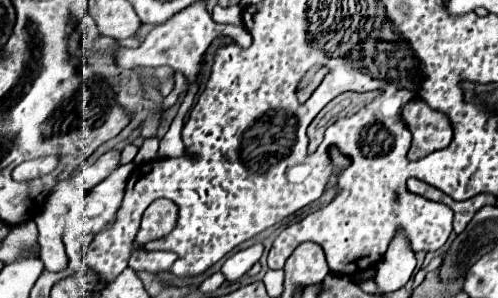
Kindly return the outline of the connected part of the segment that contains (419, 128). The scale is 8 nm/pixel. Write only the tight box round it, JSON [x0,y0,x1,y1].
[403,101,453,159]

